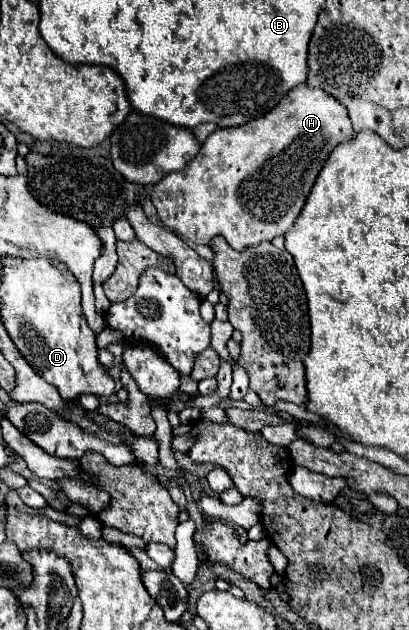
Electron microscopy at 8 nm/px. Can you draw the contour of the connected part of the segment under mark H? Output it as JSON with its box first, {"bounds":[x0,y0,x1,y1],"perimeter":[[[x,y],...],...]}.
{"bounds":[151,84,353,250],"perimeter":[[[299,84],[297,90],[291,90],[265,116],[243,126],[217,128],[203,142],[199,154],[187,164],[187,170],[167,174],[163,182],[153,186],[151,200],[161,222],[183,240],[205,244],[215,236],[223,236],[235,250],[243,250],[251,244],[271,242],[275,236],[283,236],[287,230],[291,230],[327,154],[337,144],[351,138],[351,134],[353,128],[345,106],[323,90]]]}

